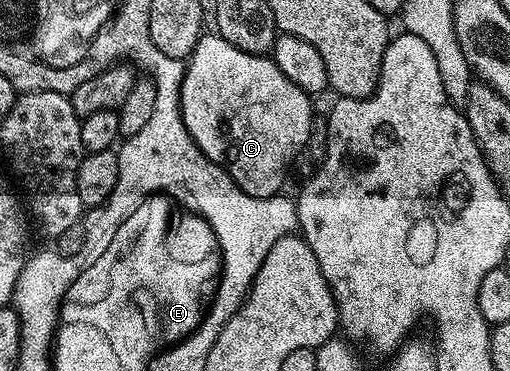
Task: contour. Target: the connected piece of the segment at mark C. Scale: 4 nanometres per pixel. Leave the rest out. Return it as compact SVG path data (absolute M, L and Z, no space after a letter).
M216 32L206 33L197 41L181 81L181 119L197 149L207 161L223 167L238 188L256 198L271 198L282 193L281 185L293 161L309 142L309 133L313 130L313 102L306 90L295 85L274 64L272 57L241 51Z

